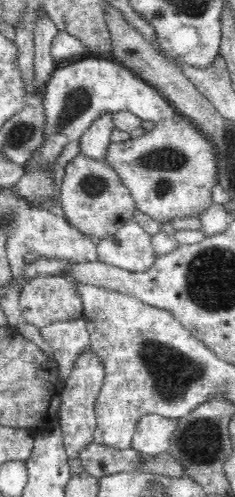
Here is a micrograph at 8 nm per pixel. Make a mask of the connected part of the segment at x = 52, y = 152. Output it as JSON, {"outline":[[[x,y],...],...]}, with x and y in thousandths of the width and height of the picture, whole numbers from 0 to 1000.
{"outline":[[[430,113],[366,117],[302,127],[294,133],[238,137],[196,173],[187,223],[196,223],[187,258],[187,290],[170,294],[145,316],[102,330],[106,346],[128,350],[153,342],[187,342],[213,330],[260,326],[264,302],[311,284],[340,280],[387,254],[391,243],[468,225],[545,223],[604,241],[681,245],[757,229],[740,215],[698,199],[638,169],[579,155],[511,127]]]}

